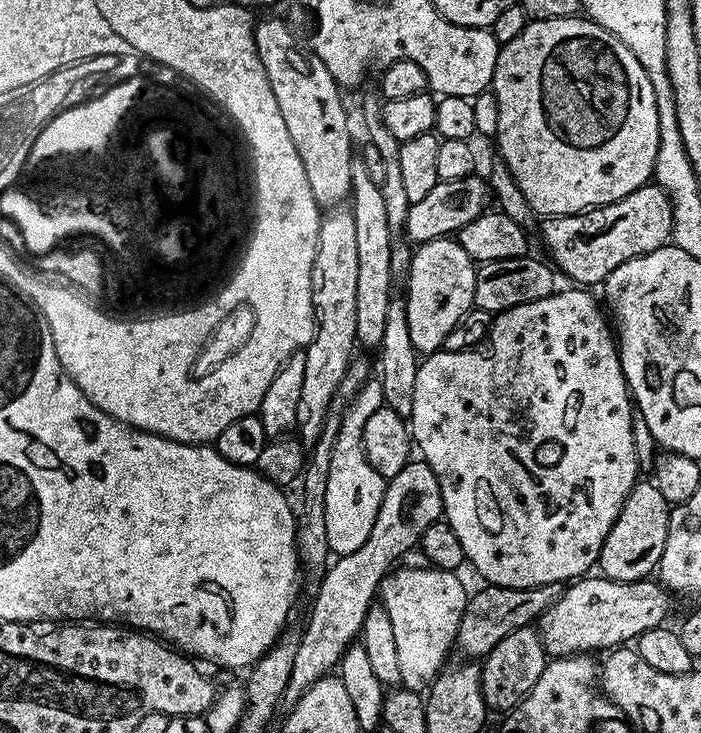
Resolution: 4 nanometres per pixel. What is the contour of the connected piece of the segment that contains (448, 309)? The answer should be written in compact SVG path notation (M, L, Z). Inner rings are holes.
M441 238L421 243L413 251L412 265L408 267L406 283L406 321L410 340L417 353L427 354L443 349L446 334L474 307L474 282L477 261L462 250L459 239Z

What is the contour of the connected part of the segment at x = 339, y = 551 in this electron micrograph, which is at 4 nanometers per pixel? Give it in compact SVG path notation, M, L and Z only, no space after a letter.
M369 379L363 388L353 396L340 417L340 429L330 459L330 474L326 487L326 538L331 551L336 556L354 554L366 538L370 538L370 530L374 526L374 518L378 514L378 506L382 506L384 497L384 477L370 466L362 446L362 430L366 430L366 421L374 410L385 407L383 390L379 379Z

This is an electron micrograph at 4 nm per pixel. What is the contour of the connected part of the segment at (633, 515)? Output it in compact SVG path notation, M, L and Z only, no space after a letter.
M637 482L630 490L610 534L606 534L606 542L602 542L599 571L619 584L651 577L659 569L662 550L666 546L669 511L670 505L666 498L662 498L662 490L658 490L655 483Z

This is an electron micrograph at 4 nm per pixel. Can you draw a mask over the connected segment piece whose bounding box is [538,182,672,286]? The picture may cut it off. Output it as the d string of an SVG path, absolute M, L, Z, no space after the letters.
M649 182L618 202L587 208L569 216L547 217L539 225L539 232L548 251L547 259L572 279L569 281L580 286L600 286L622 262L650 254L671 241L672 203L659 184Z

